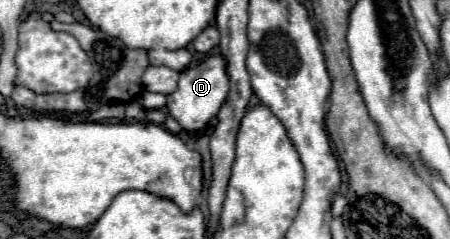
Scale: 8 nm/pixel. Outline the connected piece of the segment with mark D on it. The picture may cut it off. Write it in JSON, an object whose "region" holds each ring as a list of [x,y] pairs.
{"region":[[[211,55],[197,67],[181,71],[179,87],[167,95],[167,111],[175,121],[179,121],[179,125],[185,131],[199,131],[209,123],[211,117],[217,115],[219,107],[225,103],[227,93],[229,93],[229,75],[225,73],[225,59],[221,55]]]}

